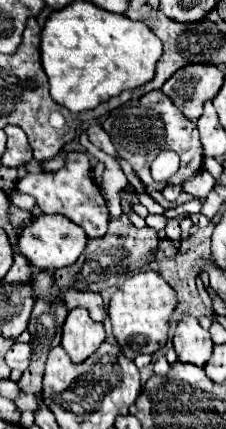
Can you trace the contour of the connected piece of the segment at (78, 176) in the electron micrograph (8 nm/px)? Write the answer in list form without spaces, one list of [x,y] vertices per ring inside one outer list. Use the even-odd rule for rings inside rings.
[[[70,152],[66,156],[66,166],[58,172],[40,172],[40,174],[28,174],[26,178],[18,180],[16,192],[30,194],[36,198],[38,208],[44,214],[62,214],[74,224],[82,226],[90,238],[100,238],[108,230],[108,208],[106,200],[100,194],[100,188],[90,178],[92,166],[88,162],[88,156],[82,152]]]

